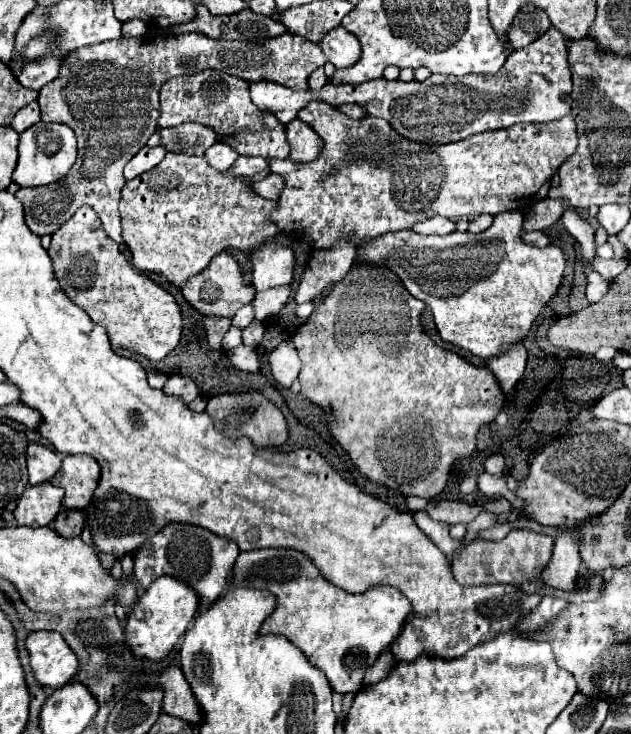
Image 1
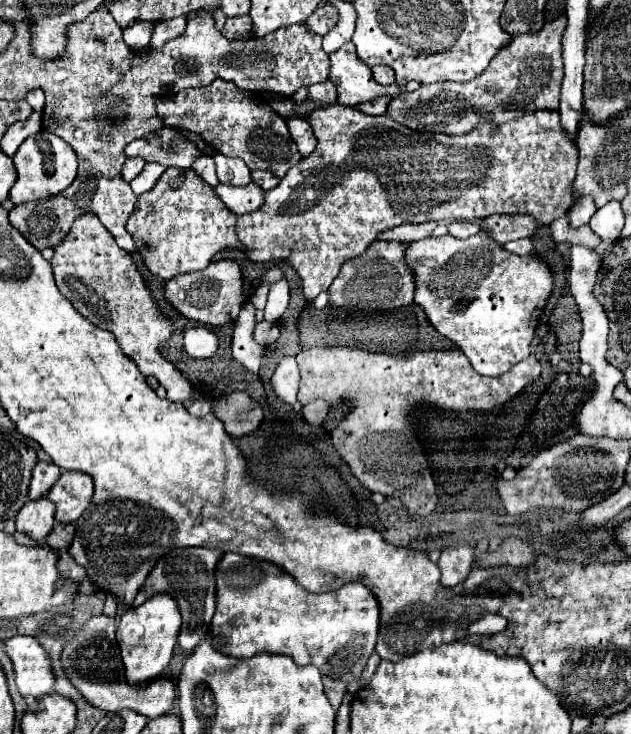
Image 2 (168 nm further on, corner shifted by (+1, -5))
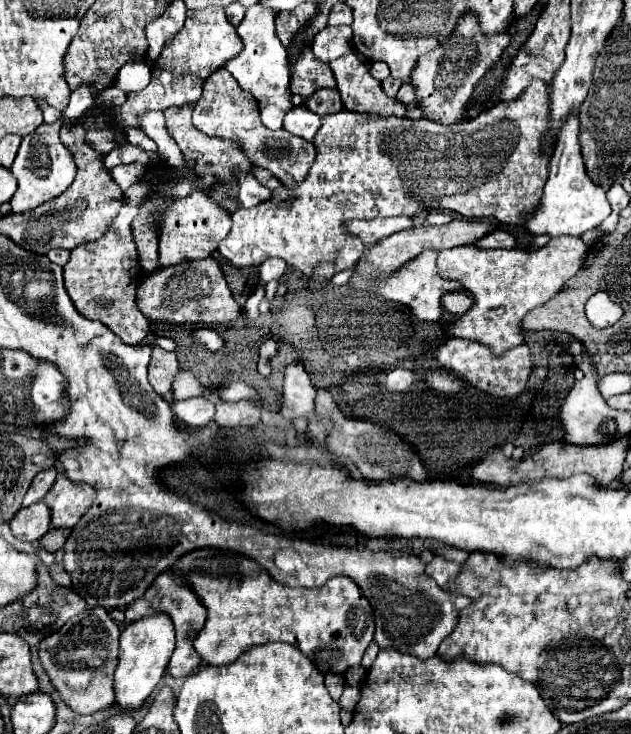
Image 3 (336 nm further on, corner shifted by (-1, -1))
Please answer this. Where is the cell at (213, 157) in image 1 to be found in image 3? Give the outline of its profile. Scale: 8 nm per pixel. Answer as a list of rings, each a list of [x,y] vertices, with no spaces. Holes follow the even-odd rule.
[[[234,171],[234,177],[236,177],[236,183],[238,183],[238,189],[240,189],[240,193],[238,193],[238,201],[240,201],[240,205],[242,207],[254,207],[254,205],[258,205],[260,201],[264,201],[264,199],[268,199],[270,197],[270,189],[266,189],[266,187],[262,187],[260,183],[258,183],[258,179],[250,173],[250,171]]]

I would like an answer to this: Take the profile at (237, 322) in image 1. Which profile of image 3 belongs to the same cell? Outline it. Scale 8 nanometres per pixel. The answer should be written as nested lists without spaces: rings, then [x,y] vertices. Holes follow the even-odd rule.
[[[276,257],[264,261],[260,265],[260,281],[262,281],[262,285],[266,285],[266,283],[278,279],[278,277],[282,277],[284,271],[286,271],[286,261],[276,259]]]

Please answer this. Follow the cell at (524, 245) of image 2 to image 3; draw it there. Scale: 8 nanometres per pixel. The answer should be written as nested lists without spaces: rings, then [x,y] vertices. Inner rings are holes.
[[[498,229],[498,231],[486,235],[484,239],[480,239],[476,245],[482,247],[482,249],[514,249],[516,247],[516,237],[508,231]]]

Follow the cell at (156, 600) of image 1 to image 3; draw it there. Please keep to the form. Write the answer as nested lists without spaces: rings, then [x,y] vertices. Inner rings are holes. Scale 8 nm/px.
[[[154,613],[154,617],[146,617],[146,621],[132,621],[124,627],[120,635],[120,659],[114,673],[116,703],[122,709],[136,709],[146,701],[146,697],[156,689],[158,681],[162,679],[172,651],[174,625],[170,625],[170,619],[162,617],[162,613]]]

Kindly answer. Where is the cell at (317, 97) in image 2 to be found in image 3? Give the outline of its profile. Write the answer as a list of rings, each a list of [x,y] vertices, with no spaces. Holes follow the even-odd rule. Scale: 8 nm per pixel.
[[[320,89],[312,97],[308,97],[304,105],[318,117],[324,117],[328,113],[338,113],[344,109],[344,105],[340,101],[340,93],[336,89]]]

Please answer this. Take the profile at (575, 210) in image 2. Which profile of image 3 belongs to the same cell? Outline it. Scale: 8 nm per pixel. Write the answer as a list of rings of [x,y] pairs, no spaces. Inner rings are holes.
[[[572,109],[572,113],[562,121],[562,127],[558,131],[556,149],[550,161],[550,175],[544,185],[544,195],[540,201],[540,207],[534,211],[532,219],[524,223],[524,227],[532,235],[574,235],[580,237],[582,233],[598,227],[608,215],[610,205],[606,201],[606,191],[590,181],[586,167],[582,163],[582,151],[580,151],[580,109]]]

